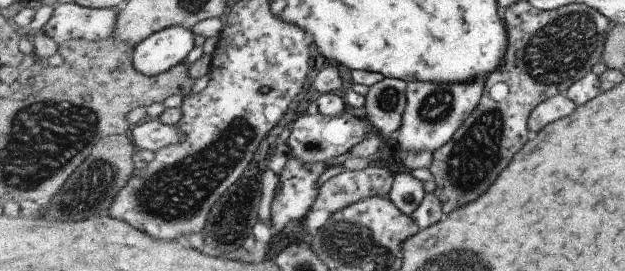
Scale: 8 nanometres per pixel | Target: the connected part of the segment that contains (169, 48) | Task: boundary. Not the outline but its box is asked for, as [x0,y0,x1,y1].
[134,26,195,77]

